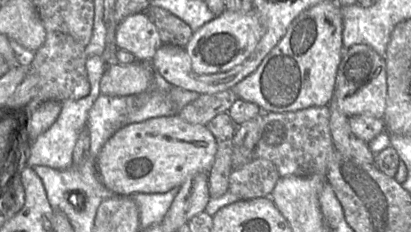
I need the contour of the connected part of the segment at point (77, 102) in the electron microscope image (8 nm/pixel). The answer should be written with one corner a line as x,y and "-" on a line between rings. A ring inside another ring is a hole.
89,56
86,60
86,70
90,84
90,92
80,99
69,99
62,102
61,112
55,123
37,139
35,139
24,153
23,163
29,167
47,166
57,170
66,170
72,166
72,156
77,139
85,129
88,113
94,102
101,94
100,82
107,66
100,56

